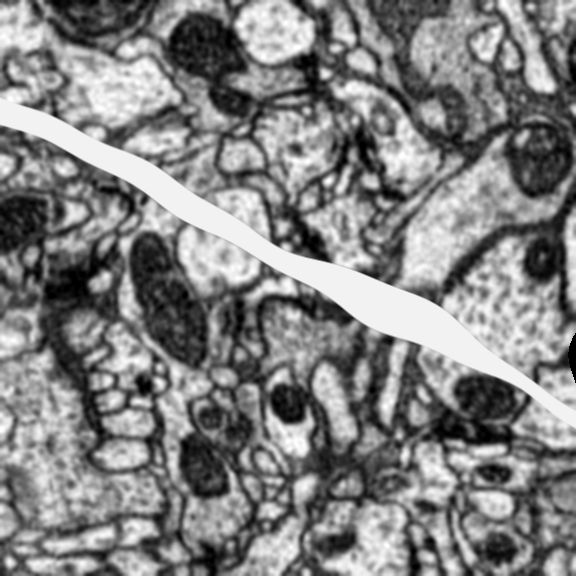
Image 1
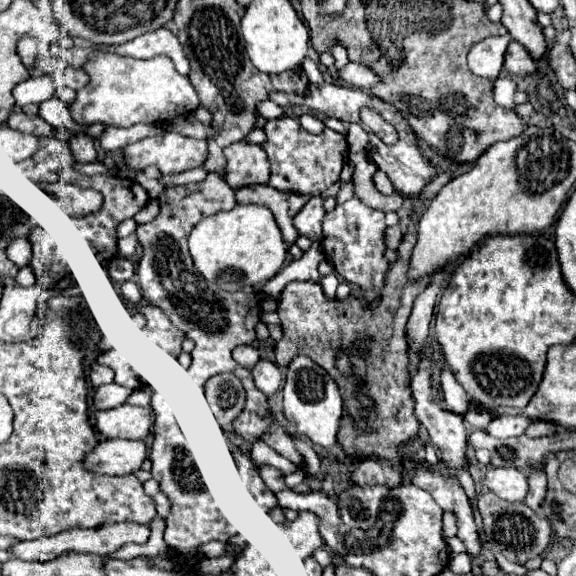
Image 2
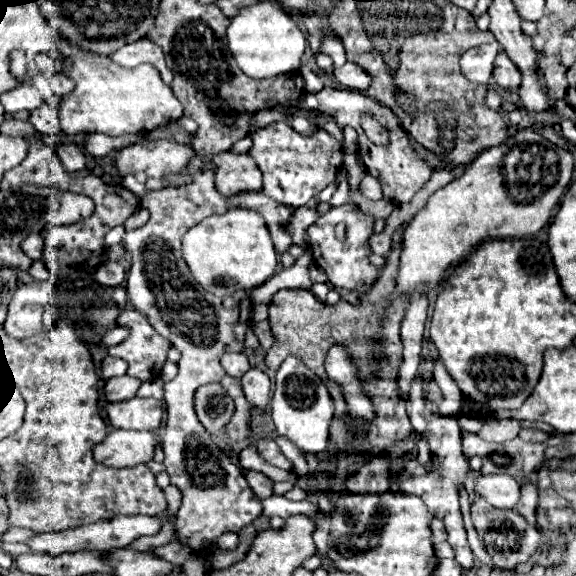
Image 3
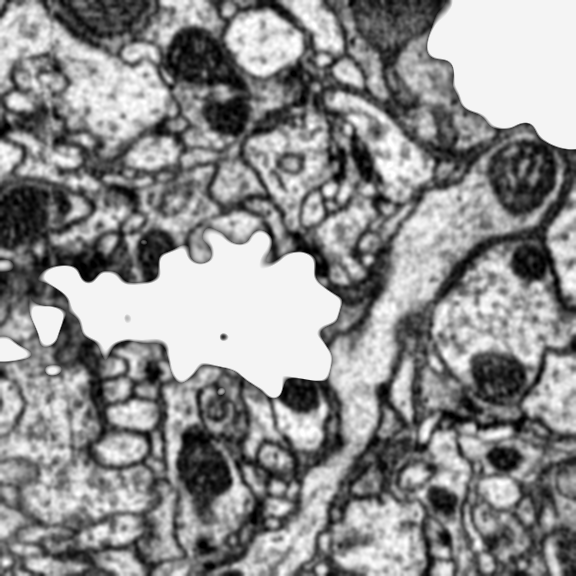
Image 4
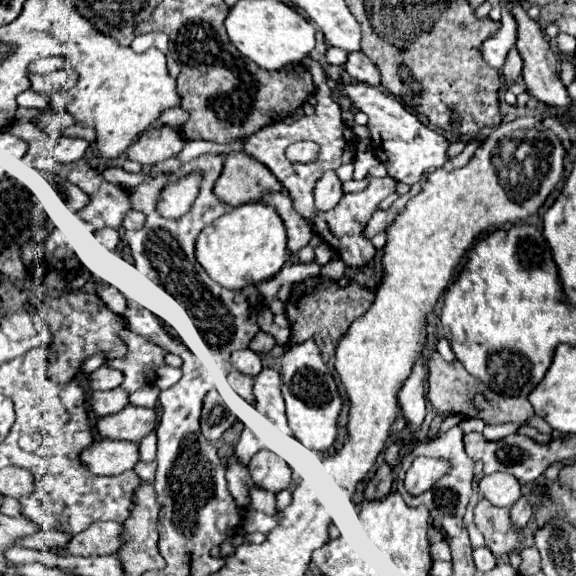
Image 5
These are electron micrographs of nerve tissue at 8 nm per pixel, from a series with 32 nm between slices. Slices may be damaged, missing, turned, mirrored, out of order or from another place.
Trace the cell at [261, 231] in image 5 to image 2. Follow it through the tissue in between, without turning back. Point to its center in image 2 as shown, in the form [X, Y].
[234, 250]

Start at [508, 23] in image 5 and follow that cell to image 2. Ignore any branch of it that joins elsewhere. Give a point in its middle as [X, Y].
[487, 57]

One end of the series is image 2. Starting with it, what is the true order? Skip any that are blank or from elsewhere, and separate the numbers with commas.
2, 3, 1, 4, 5

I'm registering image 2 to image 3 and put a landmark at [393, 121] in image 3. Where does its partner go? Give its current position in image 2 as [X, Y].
[397, 118]

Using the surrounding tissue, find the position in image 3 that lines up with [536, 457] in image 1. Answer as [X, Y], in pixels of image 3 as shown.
[542, 440]

